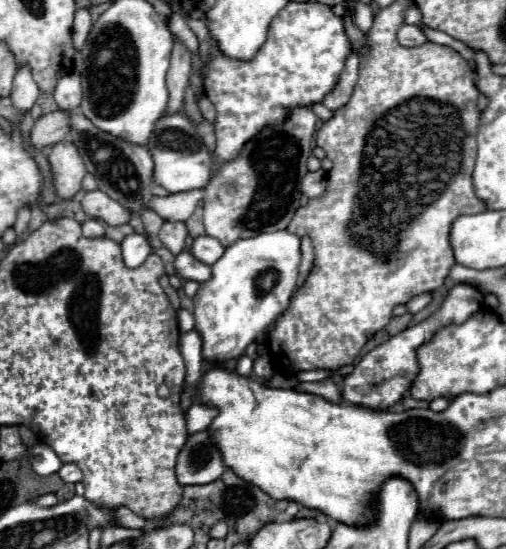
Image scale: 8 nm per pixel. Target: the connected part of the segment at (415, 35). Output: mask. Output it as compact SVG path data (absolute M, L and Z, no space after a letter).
M403 24L397 32L397 40L401 46L419 46L423 42L427 42L425 34L421 28L417 26L411 26L411 24Z

